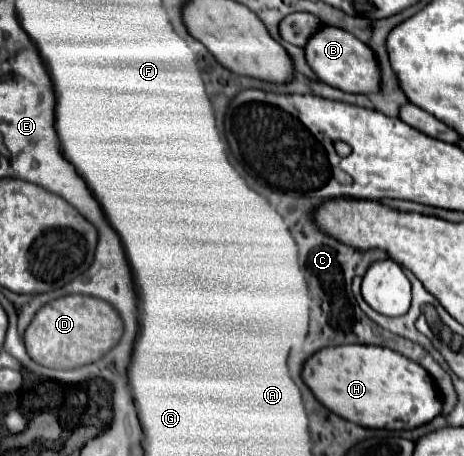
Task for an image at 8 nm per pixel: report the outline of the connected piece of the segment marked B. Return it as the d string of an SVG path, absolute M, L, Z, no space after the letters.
M323 23L309 37L305 45L305 59L309 67L315 71L315 75L323 83L329 83L331 87L337 87L349 93L365 93L365 95L379 89L379 65L375 61L373 51L345 29Z

